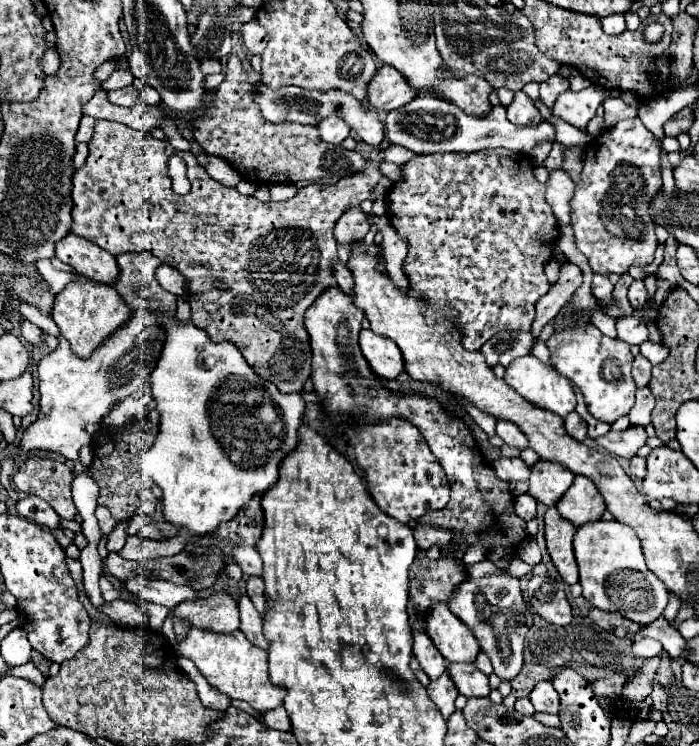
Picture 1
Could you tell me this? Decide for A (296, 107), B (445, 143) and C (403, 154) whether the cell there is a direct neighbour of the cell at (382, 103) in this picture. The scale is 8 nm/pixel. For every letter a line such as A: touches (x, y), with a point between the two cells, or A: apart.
A: touches (373, 108)
B: touches (403, 105)
C: apart

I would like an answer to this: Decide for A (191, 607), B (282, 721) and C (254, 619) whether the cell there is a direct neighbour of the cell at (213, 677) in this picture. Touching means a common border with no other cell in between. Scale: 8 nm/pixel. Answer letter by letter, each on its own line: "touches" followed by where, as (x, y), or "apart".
A: touches (214, 631)
B: touches (272, 708)
C: touches (251, 641)

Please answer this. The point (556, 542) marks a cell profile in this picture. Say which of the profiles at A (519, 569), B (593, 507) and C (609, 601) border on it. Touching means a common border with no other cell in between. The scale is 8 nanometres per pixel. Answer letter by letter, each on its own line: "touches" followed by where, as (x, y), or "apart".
A: apart
B: touches (564, 518)
C: touches (574, 555)

